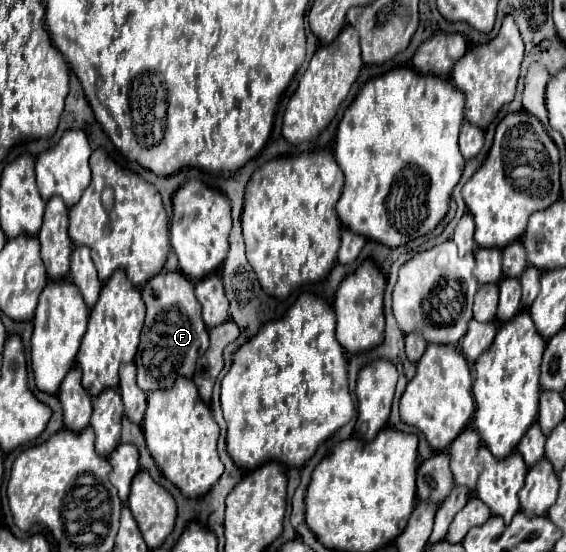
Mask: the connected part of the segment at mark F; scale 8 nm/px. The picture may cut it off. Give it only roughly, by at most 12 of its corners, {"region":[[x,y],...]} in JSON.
{"region":[[164,270],[142,288],[134,360],[144,392],[192,378],[208,348],[194,286]]}

